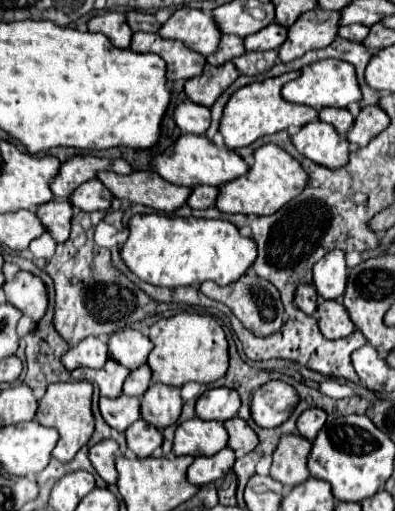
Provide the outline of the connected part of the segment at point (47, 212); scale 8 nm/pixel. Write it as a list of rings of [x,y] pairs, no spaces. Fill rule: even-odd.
[[[50,201],[46,205],[40,205],[36,211],[56,243],[64,243],[70,237],[70,221],[74,215],[72,209],[74,207],[68,201]]]

